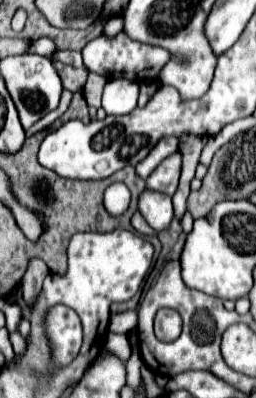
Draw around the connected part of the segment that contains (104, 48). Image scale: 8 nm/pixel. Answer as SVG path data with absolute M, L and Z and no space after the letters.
M120 31L114 37L100 35L100 37L92 39L82 49L82 57L84 57L84 65L88 71L94 71L94 73L104 75L104 77L120 75L126 79L156 79L162 65L170 59L166 49L158 49L156 45L142 45L140 41L126 37L124 31Z

